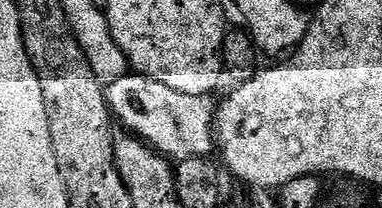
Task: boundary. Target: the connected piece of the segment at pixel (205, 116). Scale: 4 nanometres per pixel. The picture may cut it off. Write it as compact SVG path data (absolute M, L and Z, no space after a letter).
M136 72L124 74L119 80L108 83L105 92L105 103L109 106L110 115L129 129L126 131L149 143L158 154L177 160L204 158L214 153L218 103L213 100L207 94L191 96L187 92L167 88L167 84L159 84Z

